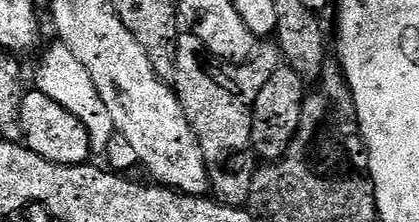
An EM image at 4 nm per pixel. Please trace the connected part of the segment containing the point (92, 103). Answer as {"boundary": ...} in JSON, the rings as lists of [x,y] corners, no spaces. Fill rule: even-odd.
{"boundary":[[[56,40],[53,43],[53,46],[45,52],[44,59],[41,60],[40,67],[36,70],[35,89],[62,104],[68,112],[74,112],[74,116],[82,120],[90,136],[92,154],[103,155],[107,151],[110,140],[117,133],[114,120],[106,104],[102,104],[102,96],[98,96],[98,88],[94,88],[94,80],[90,80],[90,72],[82,68],[82,60],[78,60],[78,56],[74,56],[74,52],[70,52],[70,48],[66,48],[63,42]]]}

